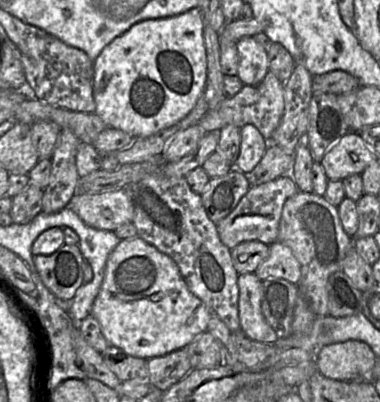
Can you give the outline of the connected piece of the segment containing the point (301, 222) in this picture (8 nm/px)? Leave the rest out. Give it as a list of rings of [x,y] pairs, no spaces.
[[[298,191],[283,206],[277,241],[287,245],[300,264],[299,294],[316,316],[329,315],[328,278],[332,273],[341,271],[342,262],[353,246],[353,238],[342,227],[338,208],[324,196]]]

